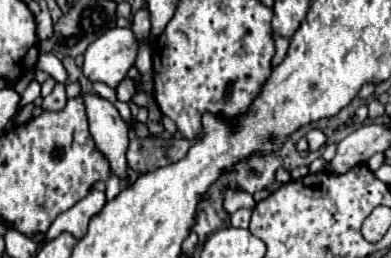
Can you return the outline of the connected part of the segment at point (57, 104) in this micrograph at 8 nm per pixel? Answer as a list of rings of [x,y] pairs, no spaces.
[[[56,83],[54,91],[52,91],[48,97],[44,97],[42,109],[44,109],[44,111],[60,111],[60,109],[64,109],[64,105],[66,105],[64,85],[62,85],[62,83]]]

